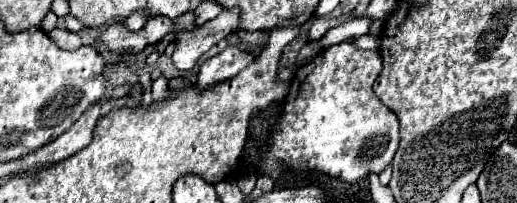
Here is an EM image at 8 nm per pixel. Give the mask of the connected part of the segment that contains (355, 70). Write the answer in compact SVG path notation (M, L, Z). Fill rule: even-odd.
M347 40L327 48L325 52L319 52L311 62L297 68L285 100L283 116L277 124L277 130L271 138L271 148L265 152L259 172L277 178L283 166L289 166L293 170L317 170L333 178L343 178L345 182L357 182L369 172L379 174L393 160L399 146L399 118L379 102L371 88L381 74L381 68L379 52L353 48Z

